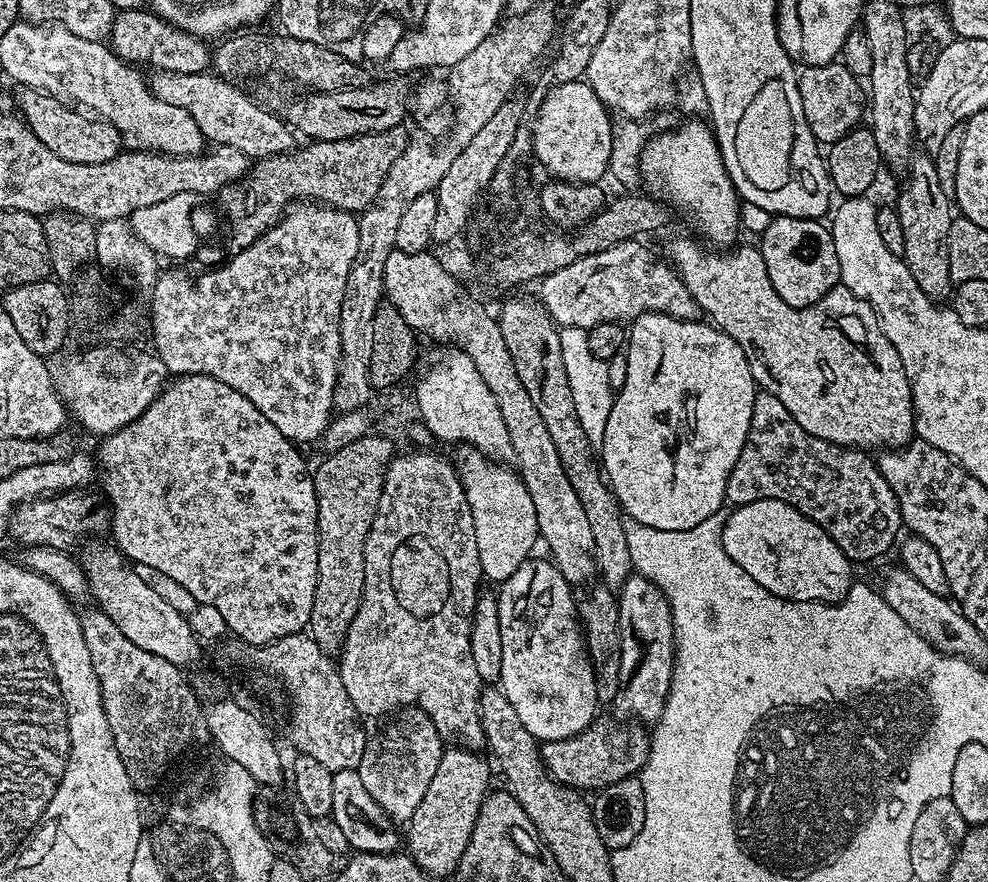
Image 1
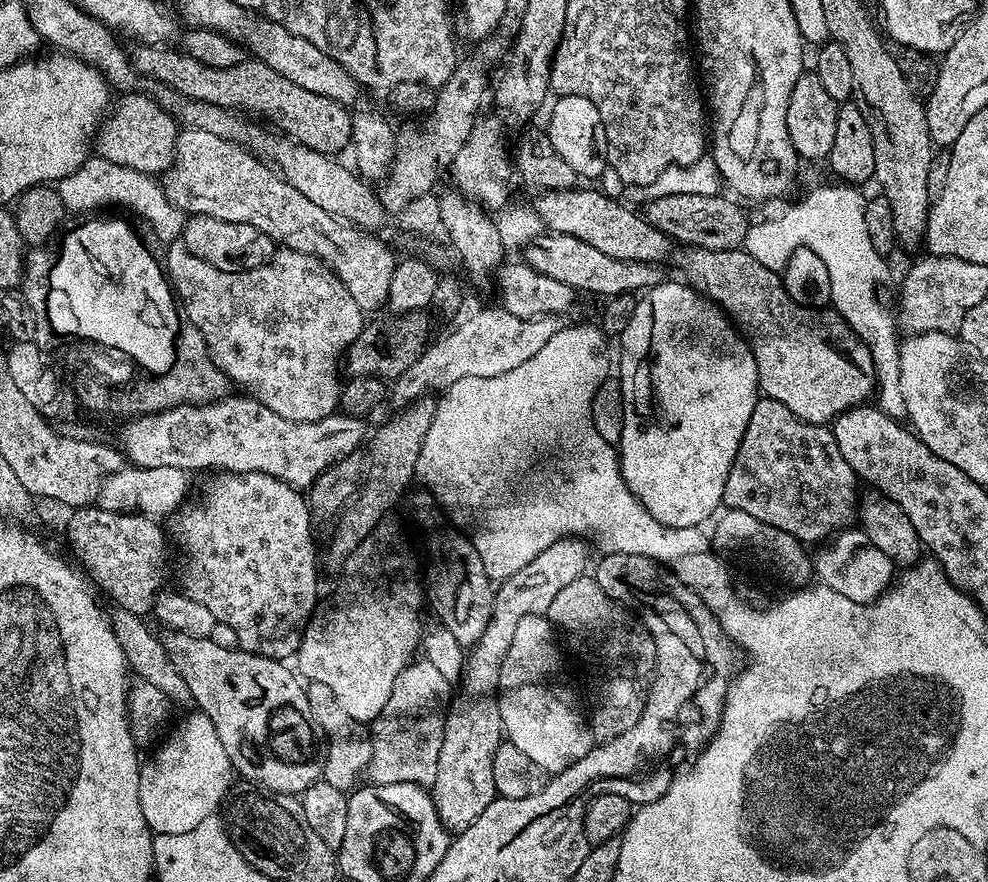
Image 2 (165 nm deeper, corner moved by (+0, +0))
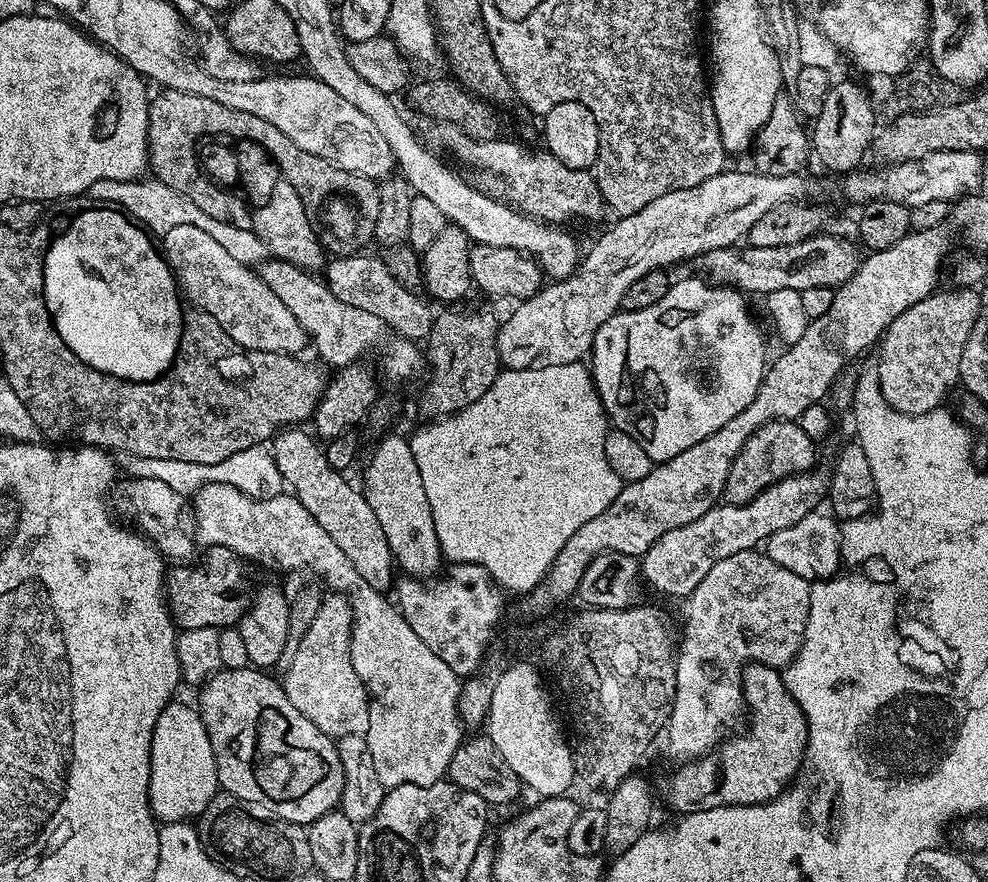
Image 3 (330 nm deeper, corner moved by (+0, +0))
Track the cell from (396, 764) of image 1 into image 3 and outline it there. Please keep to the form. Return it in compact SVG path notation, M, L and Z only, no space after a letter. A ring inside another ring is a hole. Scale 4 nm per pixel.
M201 484L191 497L192 509L196 512L196 534L199 543L204 546L217 544L226 546L237 556L252 560L266 560L285 568L288 572L313 572L317 581L329 584L333 593L346 596L352 604L352 641L350 642L350 660L364 688L368 691L370 706L370 726L366 739L370 754L374 758L374 770L383 782L385 789L397 788L403 784L430 786L441 783L447 777L450 758L462 742L462 725L458 698L460 697L461 677L457 676L418 634L410 622L401 614L399 607L385 593L374 590L354 570L350 558L338 550L334 538L318 526L314 514L306 510L295 494L281 494L257 498L247 496L229 484Z

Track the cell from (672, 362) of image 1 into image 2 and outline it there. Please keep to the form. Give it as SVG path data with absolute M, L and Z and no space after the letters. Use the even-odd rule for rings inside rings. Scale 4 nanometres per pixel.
M665 282L647 289L637 299L634 306L634 318L630 318L630 326L618 337L620 344L620 392L624 395L624 425L620 428L620 473L634 498L662 526L667 528L694 528L703 525L703 520L711 521L717 515L724 502L726 478L730 474L730 466L738 454L738 446L742 442L742 434L746 434L746 422L750 422L750 414L754 414L754 406L761 395L758 382L758 366L754 362L754 354L748 341L724 314L719 304L712 303L706 296L695 292L687 283L671 284Z

